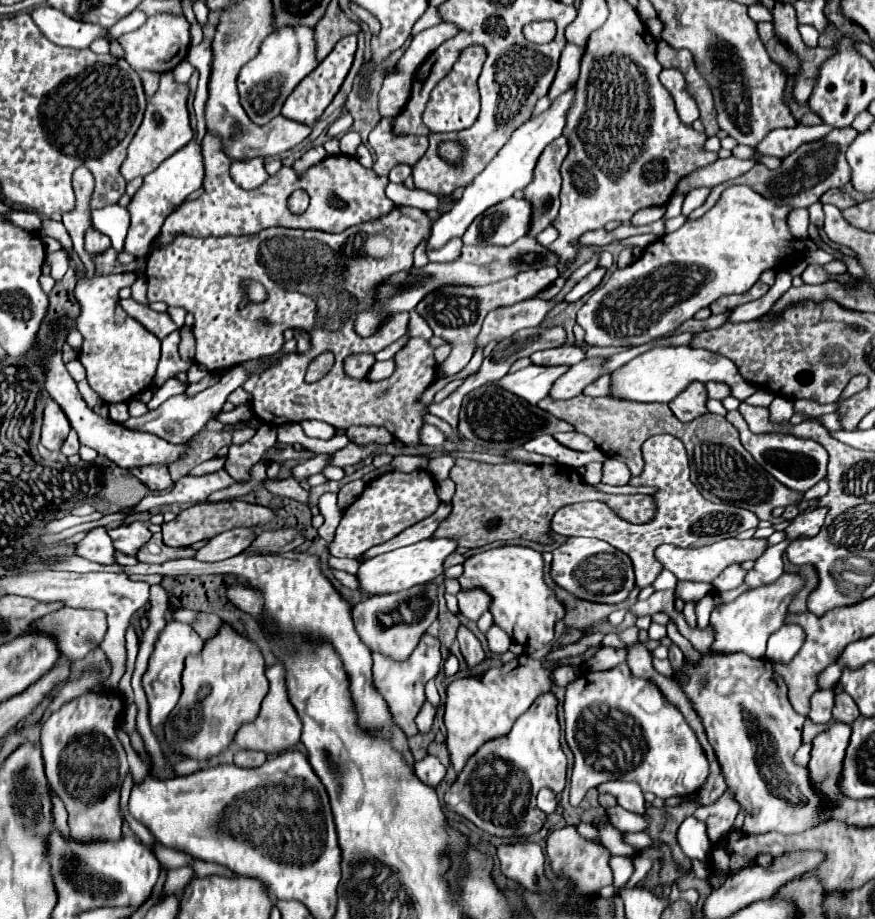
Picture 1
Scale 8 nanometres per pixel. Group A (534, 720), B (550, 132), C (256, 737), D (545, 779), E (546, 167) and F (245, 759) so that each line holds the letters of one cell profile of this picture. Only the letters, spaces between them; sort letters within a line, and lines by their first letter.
A D
B
C
E
F

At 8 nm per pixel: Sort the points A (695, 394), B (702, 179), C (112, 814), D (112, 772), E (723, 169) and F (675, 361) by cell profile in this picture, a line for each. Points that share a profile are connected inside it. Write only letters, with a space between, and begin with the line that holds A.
A
B E
C D
F

